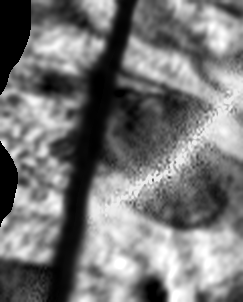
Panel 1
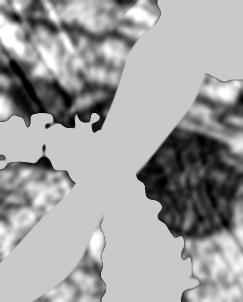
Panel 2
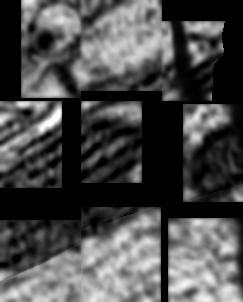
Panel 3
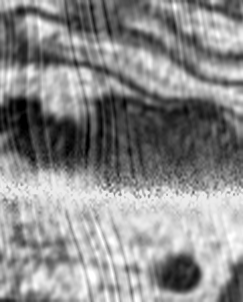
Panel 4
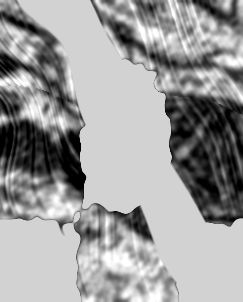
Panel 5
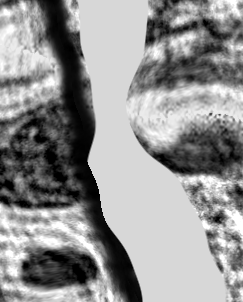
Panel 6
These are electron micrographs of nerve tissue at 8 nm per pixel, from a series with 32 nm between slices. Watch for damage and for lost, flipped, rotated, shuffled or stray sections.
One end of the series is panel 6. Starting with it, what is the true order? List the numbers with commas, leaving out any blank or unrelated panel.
6, 4, 1, 2, 5, 3

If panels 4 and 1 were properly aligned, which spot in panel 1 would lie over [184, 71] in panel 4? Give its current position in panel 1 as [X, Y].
[190, 68]

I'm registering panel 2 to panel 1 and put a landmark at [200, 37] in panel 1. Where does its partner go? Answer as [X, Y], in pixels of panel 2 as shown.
[137, 25]

